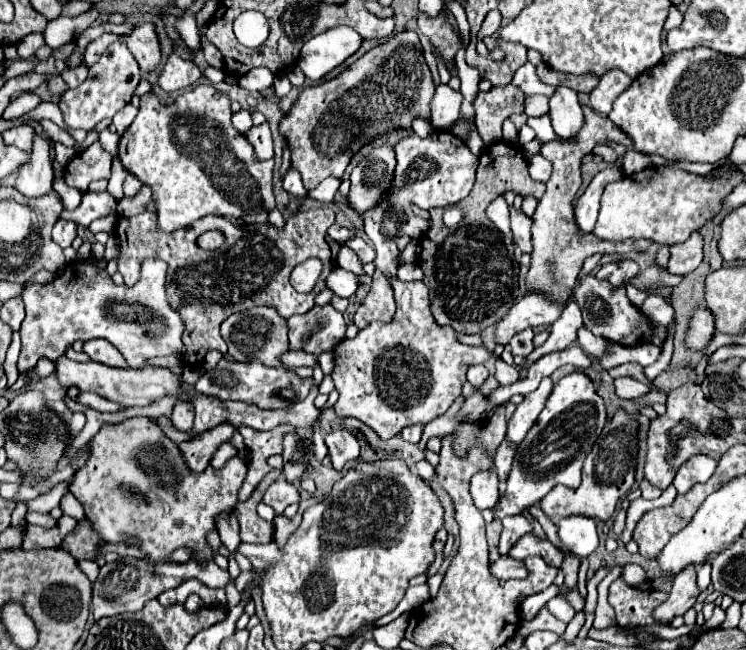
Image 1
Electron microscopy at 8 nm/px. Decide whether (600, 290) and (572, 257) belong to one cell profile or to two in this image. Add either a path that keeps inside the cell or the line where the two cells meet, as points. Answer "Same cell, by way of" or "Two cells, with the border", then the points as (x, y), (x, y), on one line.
Two cells, with the border (569, 299), (570, 295), (574, 292), (575, 286), (577, 286), (579, 276), (581, 276)

